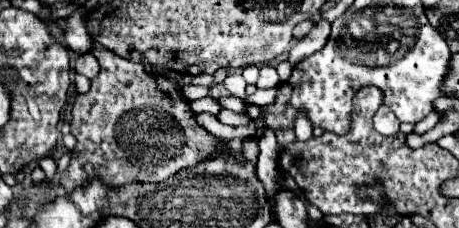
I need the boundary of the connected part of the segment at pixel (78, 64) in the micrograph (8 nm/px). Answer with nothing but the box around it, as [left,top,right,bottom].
[75,53,99,79]

